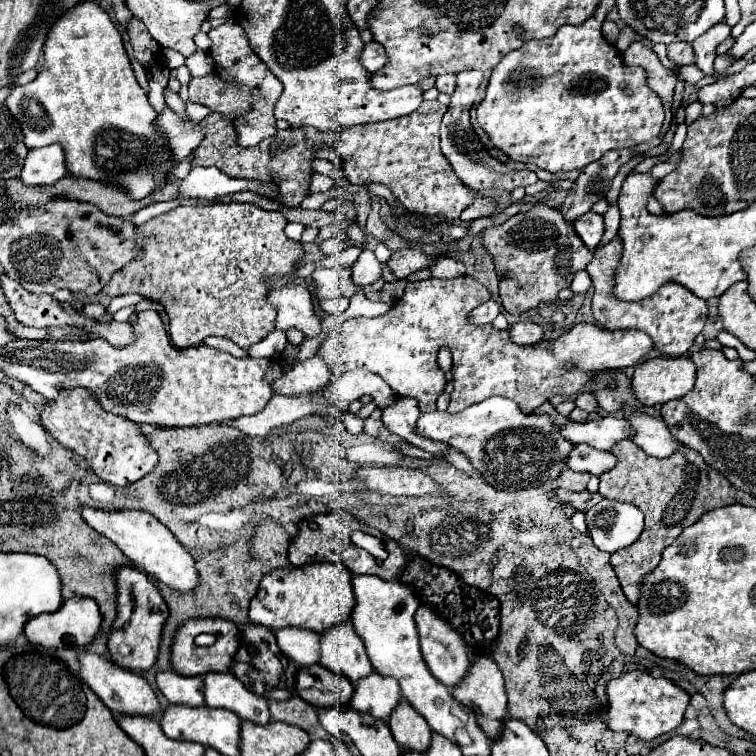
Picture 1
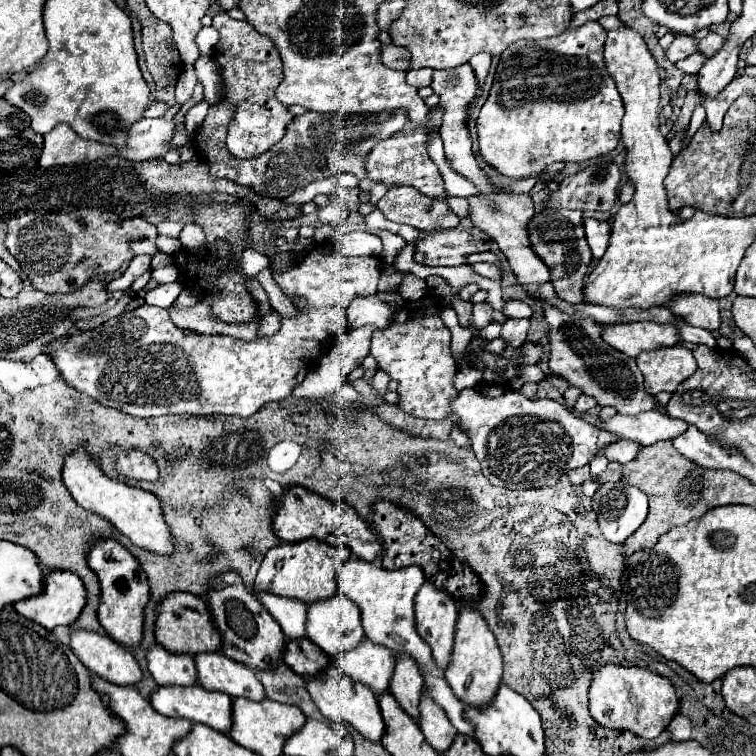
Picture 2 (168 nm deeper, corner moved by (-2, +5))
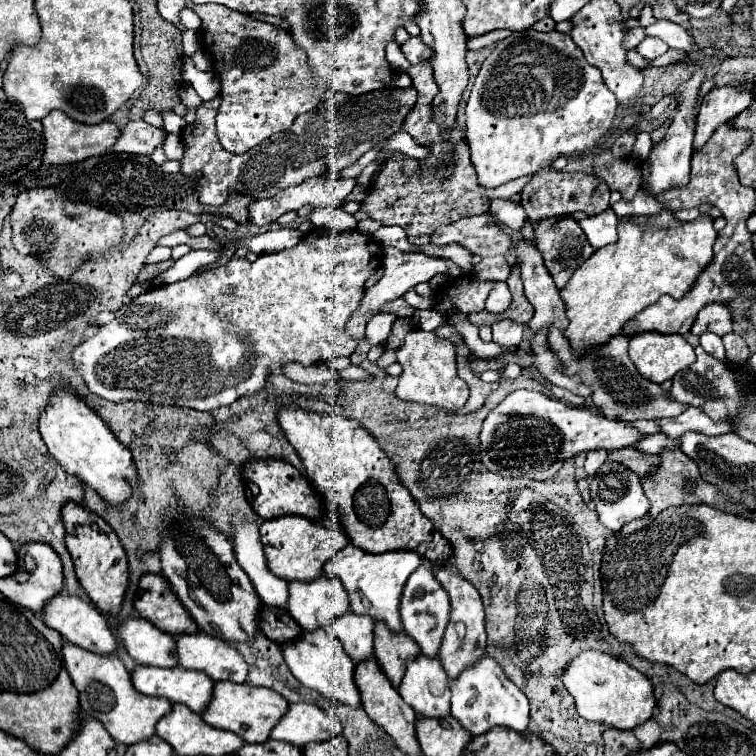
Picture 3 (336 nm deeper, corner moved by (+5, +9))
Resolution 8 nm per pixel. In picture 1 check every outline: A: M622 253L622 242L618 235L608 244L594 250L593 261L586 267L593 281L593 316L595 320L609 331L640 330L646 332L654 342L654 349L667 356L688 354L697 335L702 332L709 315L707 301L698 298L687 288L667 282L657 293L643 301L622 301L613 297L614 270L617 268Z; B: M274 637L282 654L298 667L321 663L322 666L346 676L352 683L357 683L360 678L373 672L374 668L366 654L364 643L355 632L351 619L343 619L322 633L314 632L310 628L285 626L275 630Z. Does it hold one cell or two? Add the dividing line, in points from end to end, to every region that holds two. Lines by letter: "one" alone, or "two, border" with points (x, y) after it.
A: one
B: two, border (319, 633), (318, 648), (319, 662)

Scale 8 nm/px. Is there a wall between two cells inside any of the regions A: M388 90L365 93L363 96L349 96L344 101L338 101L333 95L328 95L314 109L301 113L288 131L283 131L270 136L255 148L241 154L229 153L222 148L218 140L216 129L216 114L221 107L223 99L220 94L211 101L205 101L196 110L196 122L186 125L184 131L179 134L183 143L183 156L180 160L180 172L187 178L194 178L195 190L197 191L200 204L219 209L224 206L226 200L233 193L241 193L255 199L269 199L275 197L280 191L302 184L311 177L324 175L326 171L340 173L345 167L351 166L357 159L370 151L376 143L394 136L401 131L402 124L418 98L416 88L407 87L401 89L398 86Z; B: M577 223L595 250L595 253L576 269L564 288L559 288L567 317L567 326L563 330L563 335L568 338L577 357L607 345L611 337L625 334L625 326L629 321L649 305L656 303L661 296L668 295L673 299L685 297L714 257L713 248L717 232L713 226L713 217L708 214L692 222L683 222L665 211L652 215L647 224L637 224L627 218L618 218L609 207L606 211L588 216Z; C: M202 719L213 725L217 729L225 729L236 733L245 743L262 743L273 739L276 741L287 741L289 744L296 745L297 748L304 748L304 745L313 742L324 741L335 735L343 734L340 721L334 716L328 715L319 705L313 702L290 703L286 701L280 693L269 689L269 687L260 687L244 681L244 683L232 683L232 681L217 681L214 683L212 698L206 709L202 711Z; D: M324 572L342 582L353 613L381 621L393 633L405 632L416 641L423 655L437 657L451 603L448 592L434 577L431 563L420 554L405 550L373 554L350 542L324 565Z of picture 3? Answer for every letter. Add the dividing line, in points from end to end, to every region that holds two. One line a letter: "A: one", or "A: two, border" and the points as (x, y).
A: one
B: two, border (619, 218), (616, 226), (616, 240), (595, 250)
C: two, border (289, 702), (286, 710), (269, 732), (269, 738)
D: two, border (423, 560), (407, 577), (401, 590), (398, 612), (403, 631)

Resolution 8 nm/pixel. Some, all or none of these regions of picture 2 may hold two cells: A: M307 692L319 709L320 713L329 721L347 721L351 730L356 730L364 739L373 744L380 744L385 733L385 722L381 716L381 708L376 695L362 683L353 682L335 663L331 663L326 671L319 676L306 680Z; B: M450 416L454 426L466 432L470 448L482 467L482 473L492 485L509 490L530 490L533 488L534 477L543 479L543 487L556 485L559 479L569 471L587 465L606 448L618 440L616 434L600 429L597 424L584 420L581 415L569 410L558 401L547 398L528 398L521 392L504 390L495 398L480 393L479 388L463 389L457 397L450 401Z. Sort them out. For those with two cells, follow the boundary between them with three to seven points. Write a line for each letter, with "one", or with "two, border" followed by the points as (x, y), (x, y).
A: one
B: one

